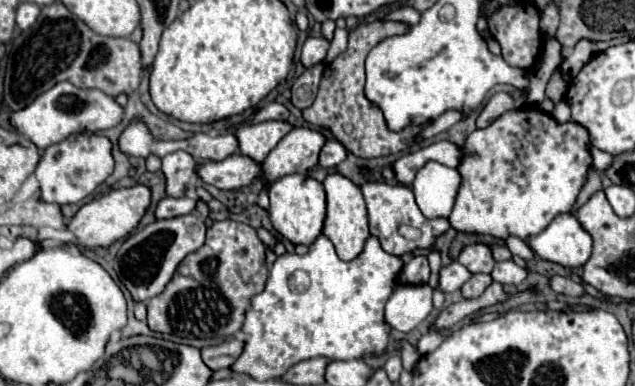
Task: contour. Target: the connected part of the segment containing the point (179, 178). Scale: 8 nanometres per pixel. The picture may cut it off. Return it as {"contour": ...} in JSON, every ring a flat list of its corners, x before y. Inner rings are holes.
{"contour":[[174,151,162,159,162,171,166,175,168,195,182,197,196,175,196,161,186,151]]}

